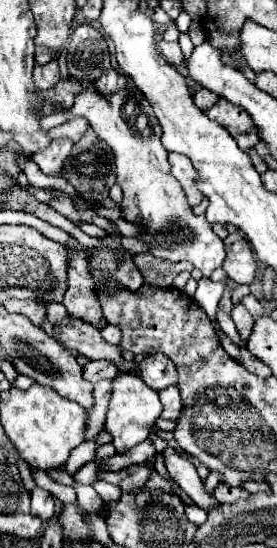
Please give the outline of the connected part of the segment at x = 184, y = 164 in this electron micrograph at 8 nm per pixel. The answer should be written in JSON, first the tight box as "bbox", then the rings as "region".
{"bbox":[168,154,204,206],"region":[[[170,154],[170,156],[168,156],[168,162],[170,162],[170,166],[172,166],[174,178],[180,182],[180,186],[182,186],[186,198],[188,198],[188,204],[190,204],[190,206],[200,204],[200,200],[202,200],[204,196],[202,196],[202,192],[198,190],[198,184],[196,184],[196,178],[198,178],[198,176],[194,174],[194,168],[192,168],[190,160],[188,160],[186,156],[182,156],[182,154]]]}

